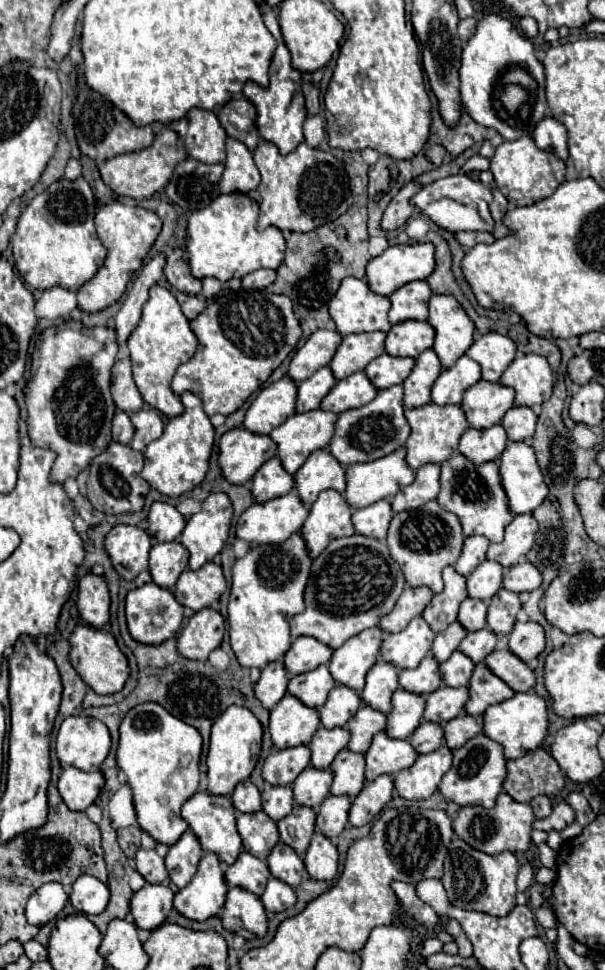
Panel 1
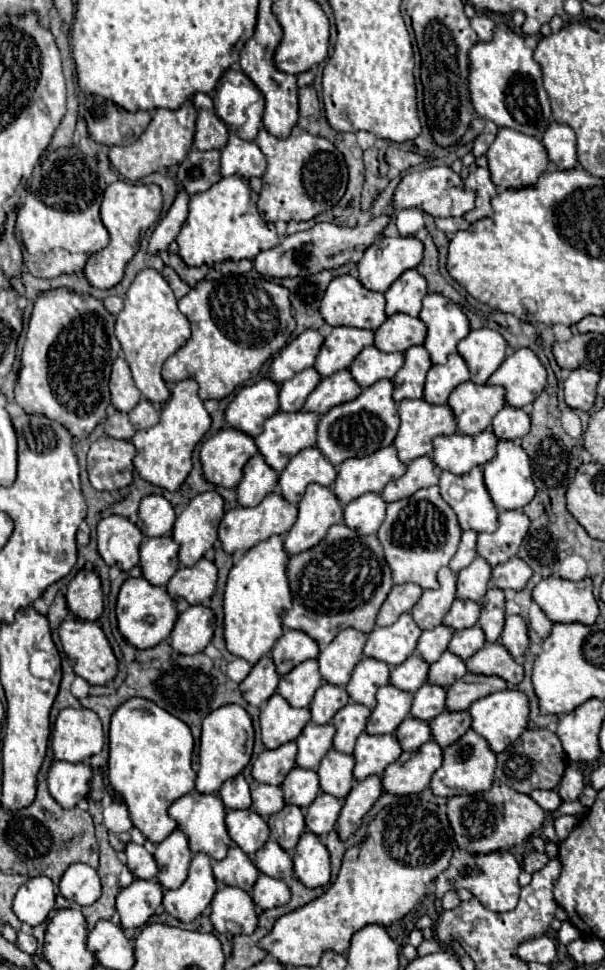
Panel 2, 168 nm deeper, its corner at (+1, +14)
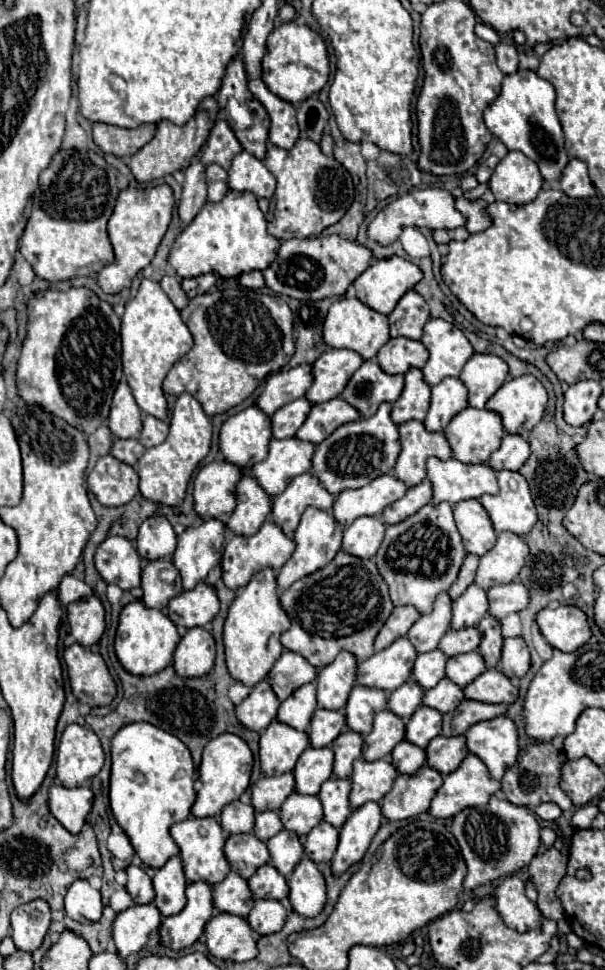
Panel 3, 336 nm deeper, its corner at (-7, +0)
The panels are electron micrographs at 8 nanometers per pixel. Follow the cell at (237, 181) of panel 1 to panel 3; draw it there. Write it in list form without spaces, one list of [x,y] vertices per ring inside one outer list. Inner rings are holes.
[[[240,152],[232,160],[232,168],[228,170],[228,184],[232,190],[238,192],[248,190],[256,198],[268,198],[268,200],[272,198],[276,188],[276,180],[268,172],[264,162],[246,152]]]

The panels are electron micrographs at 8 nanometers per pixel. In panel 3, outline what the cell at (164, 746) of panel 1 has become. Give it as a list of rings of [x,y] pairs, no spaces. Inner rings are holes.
[[[148,722],[122,726],[112,738],[110,808],[118,826],[126,832],[140,860],[150,868],[162,868],[180,850],[170,838],[170,826],[190,816],[196,800],[194,762],[190,750],[164,730]]]

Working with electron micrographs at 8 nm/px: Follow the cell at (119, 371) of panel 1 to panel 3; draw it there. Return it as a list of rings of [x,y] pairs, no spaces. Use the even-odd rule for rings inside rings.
[[[124,378],[120,380],[112,398],[108,428],[114,438],[138,438],[142,430],[142,412],[138,410],[138,404],[134,402],[130,386],[126,386]]]

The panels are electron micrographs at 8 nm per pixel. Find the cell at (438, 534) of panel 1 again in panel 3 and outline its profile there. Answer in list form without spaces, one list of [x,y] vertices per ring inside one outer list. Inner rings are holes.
[[[442,502],[442,506],[426,504],[404,522],[388,526],[376,554],[376,566],[390,588],[390,600],[394,606],[410,604],[420,614],[428,614],[434,598],[440,592],[448,592],[454,584],[464,556],[466,552],[452,518],[452,506]]]

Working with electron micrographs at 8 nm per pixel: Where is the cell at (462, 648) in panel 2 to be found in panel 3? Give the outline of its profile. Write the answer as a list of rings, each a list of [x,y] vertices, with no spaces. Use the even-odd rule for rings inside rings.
[[[466,652],[460,656],[452,656],[446,662],[446,678],[460,688],[468,686],[474,678],[478,678],[486,670],[482,656],[478,652]]]

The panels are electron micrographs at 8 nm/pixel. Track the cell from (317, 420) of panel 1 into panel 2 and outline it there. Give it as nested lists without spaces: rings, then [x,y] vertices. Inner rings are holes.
[[[276,412],[264,422],[262,434],[254,438],[260,454],[276,472],[282,472],[292,456],[316,444],[318,420],[316,412]]]

